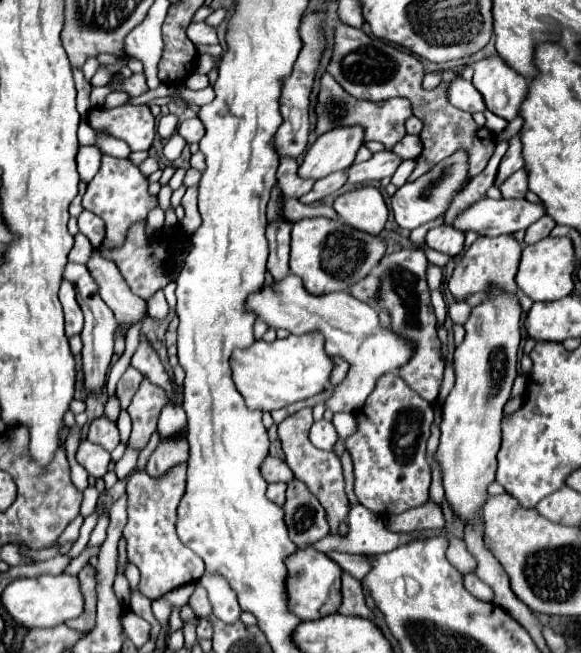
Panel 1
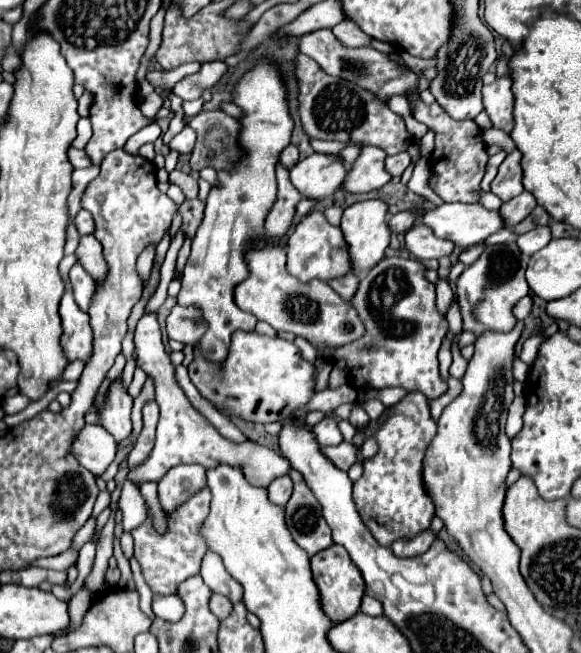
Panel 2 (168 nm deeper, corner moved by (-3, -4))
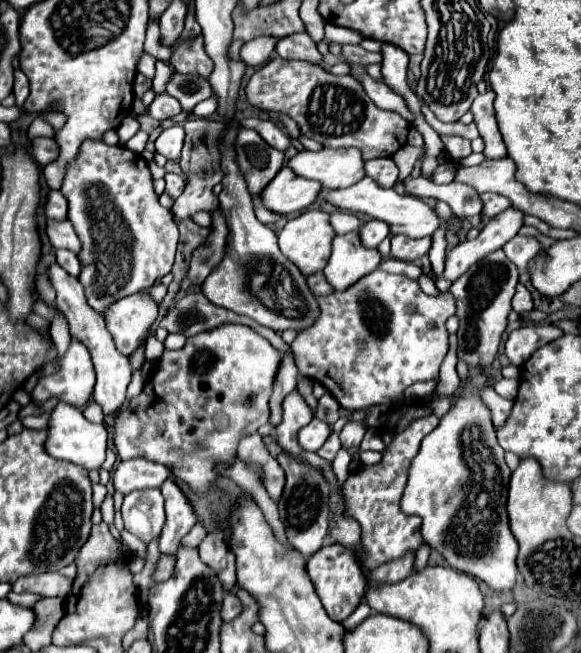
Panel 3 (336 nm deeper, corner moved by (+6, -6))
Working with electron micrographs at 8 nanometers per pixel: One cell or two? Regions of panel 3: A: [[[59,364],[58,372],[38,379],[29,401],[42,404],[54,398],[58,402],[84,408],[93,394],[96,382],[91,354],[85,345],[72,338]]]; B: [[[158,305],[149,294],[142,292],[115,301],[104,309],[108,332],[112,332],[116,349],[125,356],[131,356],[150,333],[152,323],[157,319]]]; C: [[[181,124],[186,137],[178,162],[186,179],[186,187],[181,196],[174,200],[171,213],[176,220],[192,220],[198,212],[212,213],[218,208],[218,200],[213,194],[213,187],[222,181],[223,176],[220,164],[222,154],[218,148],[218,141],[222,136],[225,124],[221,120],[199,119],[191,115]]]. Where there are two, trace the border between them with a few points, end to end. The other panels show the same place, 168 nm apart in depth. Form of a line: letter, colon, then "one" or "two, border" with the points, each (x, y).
A: one
B: one
C: one

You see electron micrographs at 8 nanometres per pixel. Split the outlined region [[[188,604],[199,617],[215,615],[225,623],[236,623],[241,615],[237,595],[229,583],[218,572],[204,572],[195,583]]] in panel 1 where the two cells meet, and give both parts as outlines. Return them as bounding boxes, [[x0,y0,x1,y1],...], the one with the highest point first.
[[199,572,241,623],[188,583,212,617]]

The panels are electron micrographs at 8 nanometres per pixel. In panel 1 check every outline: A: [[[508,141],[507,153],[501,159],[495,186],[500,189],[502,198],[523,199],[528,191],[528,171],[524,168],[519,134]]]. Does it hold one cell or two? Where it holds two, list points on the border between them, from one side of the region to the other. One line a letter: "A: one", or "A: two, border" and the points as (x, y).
A: two, border (524, 168), (511, 174), (497, 187)

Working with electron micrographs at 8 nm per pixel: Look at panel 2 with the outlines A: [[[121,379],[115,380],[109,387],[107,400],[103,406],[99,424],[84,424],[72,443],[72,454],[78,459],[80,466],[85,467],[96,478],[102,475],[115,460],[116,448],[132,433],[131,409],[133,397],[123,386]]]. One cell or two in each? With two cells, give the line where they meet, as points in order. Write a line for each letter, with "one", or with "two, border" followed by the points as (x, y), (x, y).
A: two, border (99, 423), (109, 434), (119, 445)

